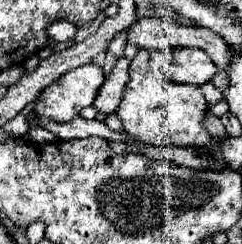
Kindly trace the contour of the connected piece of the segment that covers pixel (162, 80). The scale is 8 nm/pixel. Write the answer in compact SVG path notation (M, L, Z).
M141 52L131 60L129 84L123 100L117 108L117 116L123 122L129 144L139 146L185 146L185 148L207 148L213 136L203 128L207 116L207 100L195 84L175 84L165 76L143 76L141 74Z

